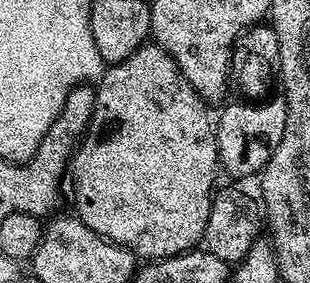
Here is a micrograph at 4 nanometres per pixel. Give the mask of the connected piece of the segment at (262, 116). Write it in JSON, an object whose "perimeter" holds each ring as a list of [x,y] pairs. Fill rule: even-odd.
{"perimeter":[[[266,98],[261,102],[227,103],[221,109],[222,117],[217,117],[218,163],[221,171],[230,176],[257,177],[272,158],[280,138],[284,138],[286,125],[286,101],[282,98]]]}

